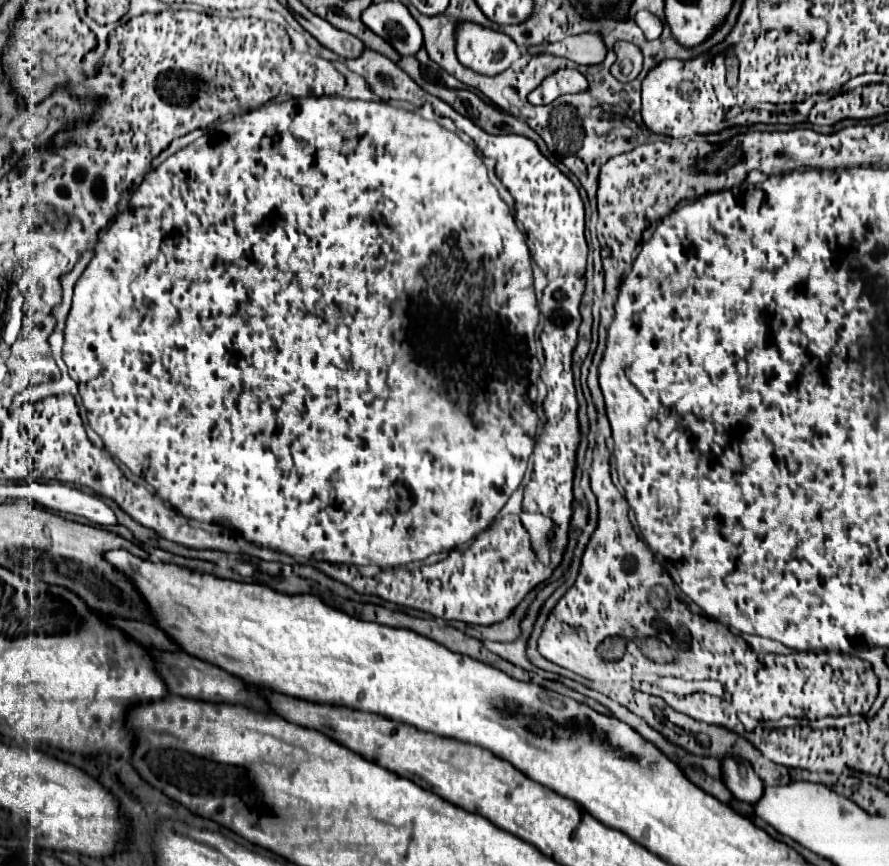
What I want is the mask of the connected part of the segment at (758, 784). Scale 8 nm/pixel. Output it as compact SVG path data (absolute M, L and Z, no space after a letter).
M728 759L722 761L722 769L724 785L732 791L736 799L748 805L756 805L756 801L760 801L760 797L764 795L764 785L750 765L746 765L744 761Z

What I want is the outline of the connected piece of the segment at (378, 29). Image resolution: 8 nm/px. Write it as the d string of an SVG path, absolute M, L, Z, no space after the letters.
M400 1L372 3L362 13L362 23L388 41L402 57L412 57L422 47L420 25Z

